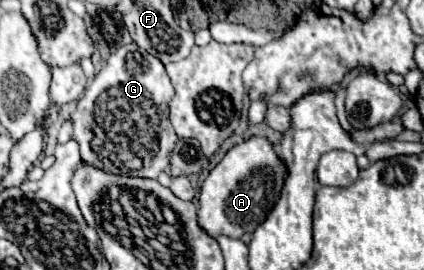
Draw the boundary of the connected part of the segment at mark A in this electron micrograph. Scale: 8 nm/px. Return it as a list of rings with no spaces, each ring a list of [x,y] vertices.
[[[254,135],[234,145],[202,183],[198,205],[200,227],[212,237],[242,237],[248,231],[252,233],[278,203],[286,177],[288,167],[266,137]]]

